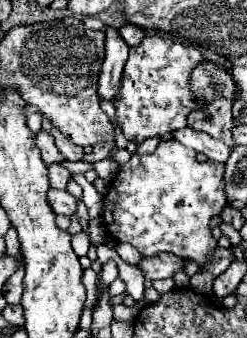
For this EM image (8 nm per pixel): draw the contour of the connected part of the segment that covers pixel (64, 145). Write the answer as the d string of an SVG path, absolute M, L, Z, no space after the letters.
M43 116L43 130L55 138L55 146L61 150L61 154L65 156L65 160L77 162L77 160L83 158L83 148L79 148L77 144L71 144L71 142L69 142L45 116Z

